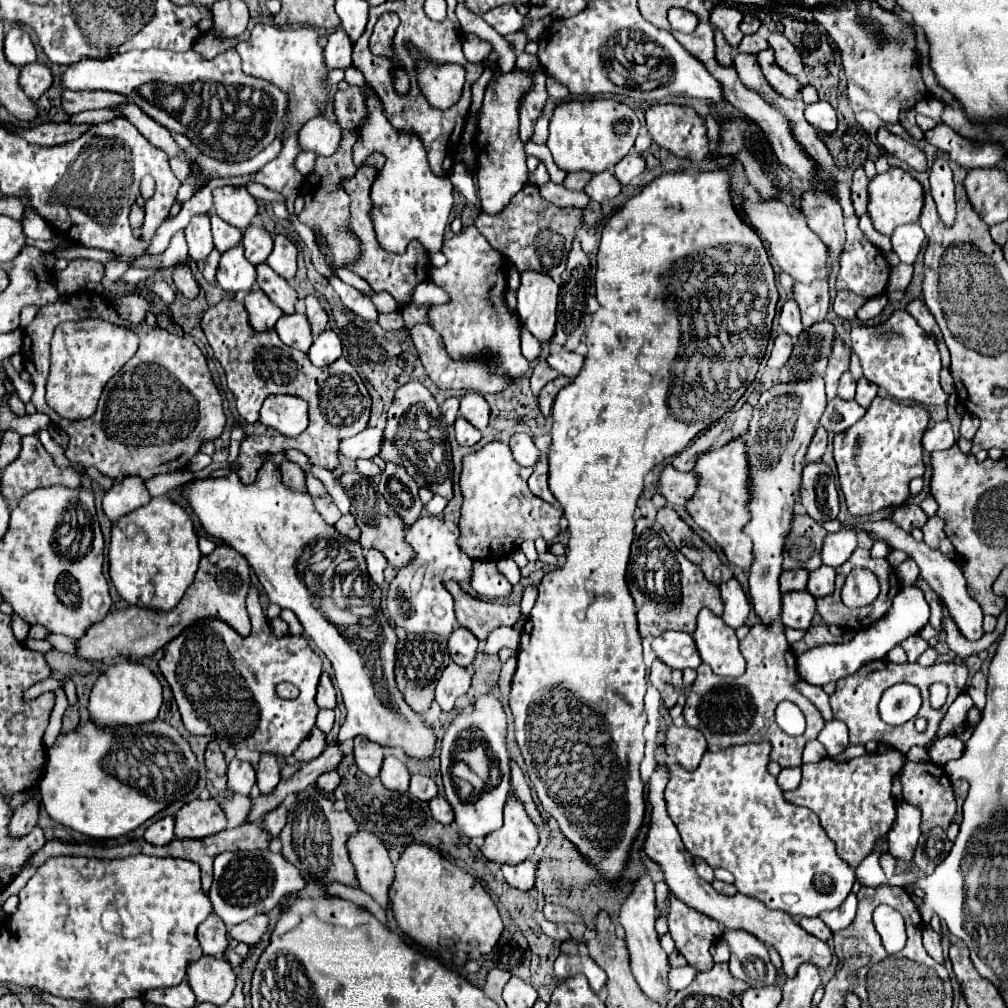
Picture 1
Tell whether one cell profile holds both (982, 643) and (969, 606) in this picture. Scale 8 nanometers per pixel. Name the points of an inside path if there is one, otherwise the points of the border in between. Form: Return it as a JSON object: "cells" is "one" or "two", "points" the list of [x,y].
{"cells":"two","points":[[944,609],[949,611],[951,618],[965,638],[977,641],[984,633]]}

